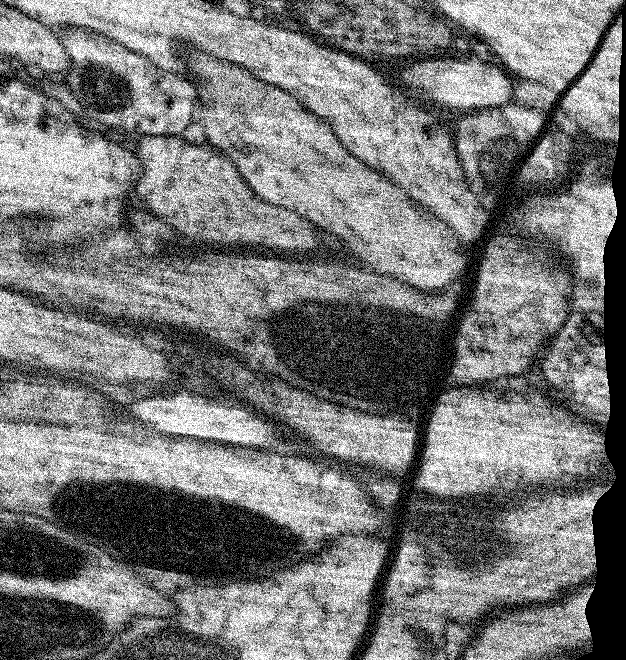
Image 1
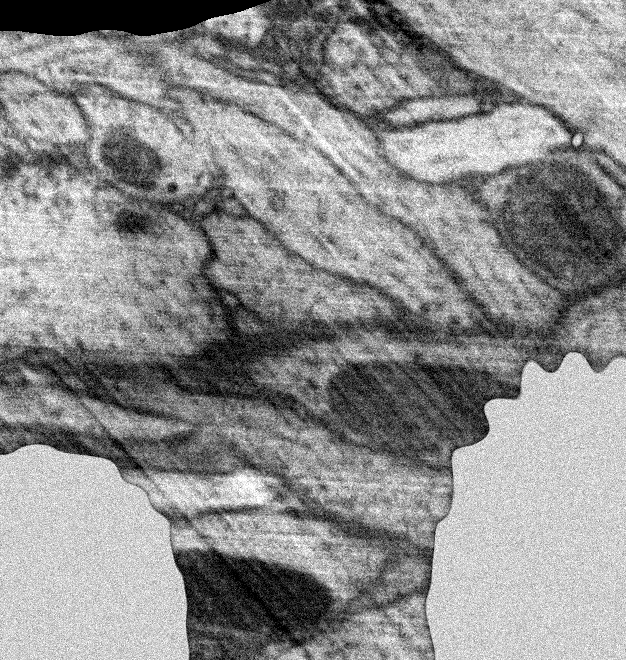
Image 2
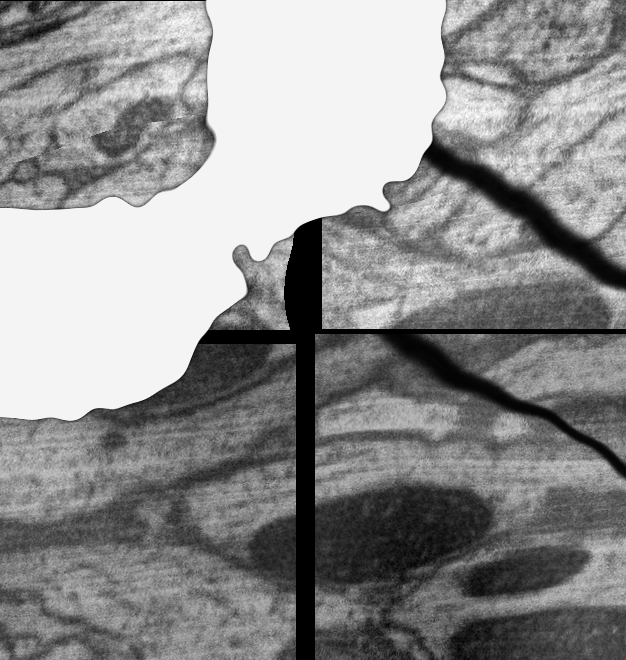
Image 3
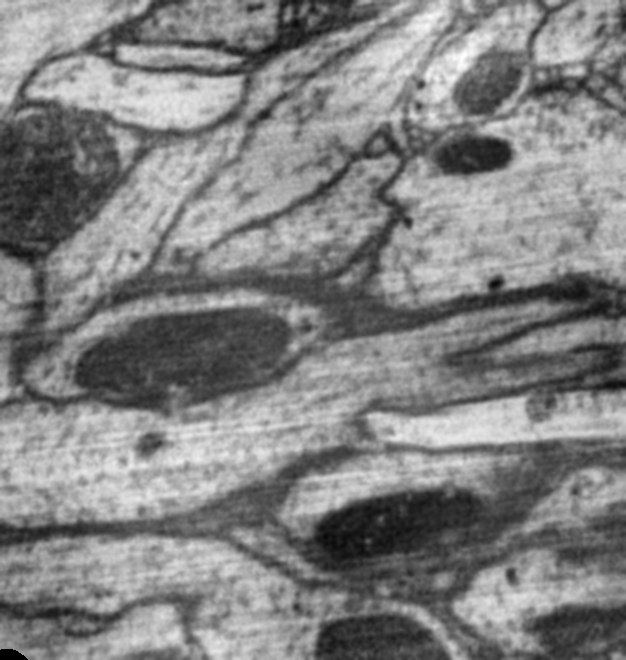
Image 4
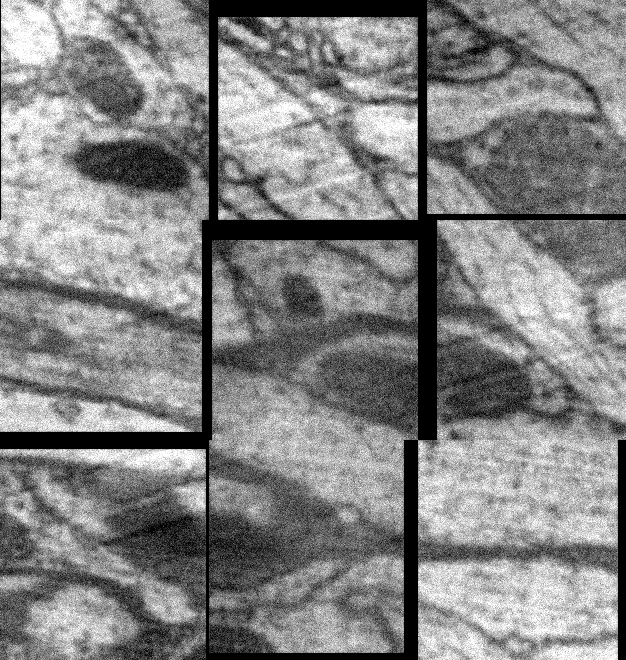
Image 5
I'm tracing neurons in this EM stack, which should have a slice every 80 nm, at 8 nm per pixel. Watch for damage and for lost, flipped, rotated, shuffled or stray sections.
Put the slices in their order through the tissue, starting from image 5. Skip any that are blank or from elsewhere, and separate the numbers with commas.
5, 4, 2, 3, 1

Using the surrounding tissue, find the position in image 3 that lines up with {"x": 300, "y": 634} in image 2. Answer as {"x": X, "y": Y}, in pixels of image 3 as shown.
{"x": 289, "y": 580}

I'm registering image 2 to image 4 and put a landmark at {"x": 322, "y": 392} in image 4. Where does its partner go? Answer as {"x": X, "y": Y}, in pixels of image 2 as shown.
{"x": 302, "y": 452}

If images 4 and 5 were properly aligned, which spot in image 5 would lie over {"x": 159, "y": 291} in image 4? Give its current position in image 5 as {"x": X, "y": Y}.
{"x": 456, "y": 307}

